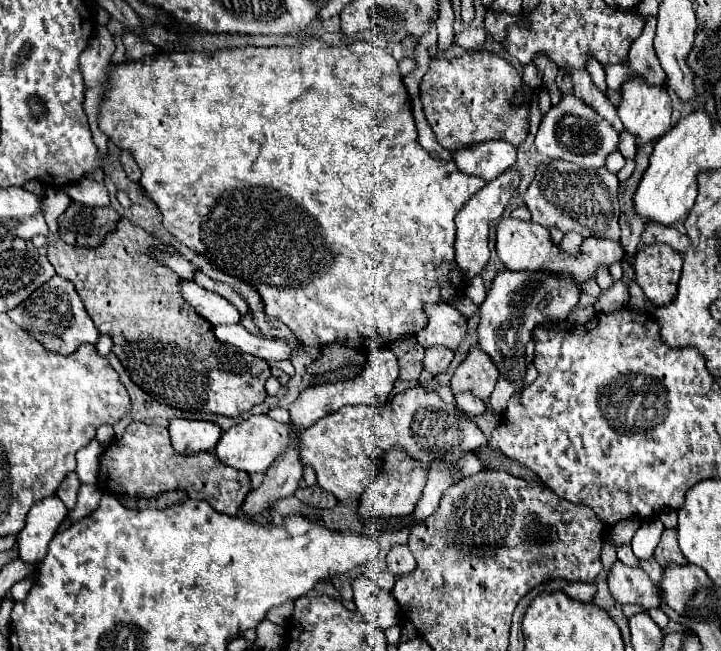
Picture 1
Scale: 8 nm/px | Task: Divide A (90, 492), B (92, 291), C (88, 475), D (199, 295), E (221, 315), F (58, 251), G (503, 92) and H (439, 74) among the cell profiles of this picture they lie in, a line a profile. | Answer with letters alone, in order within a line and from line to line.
A
B F
C
D E
G H

